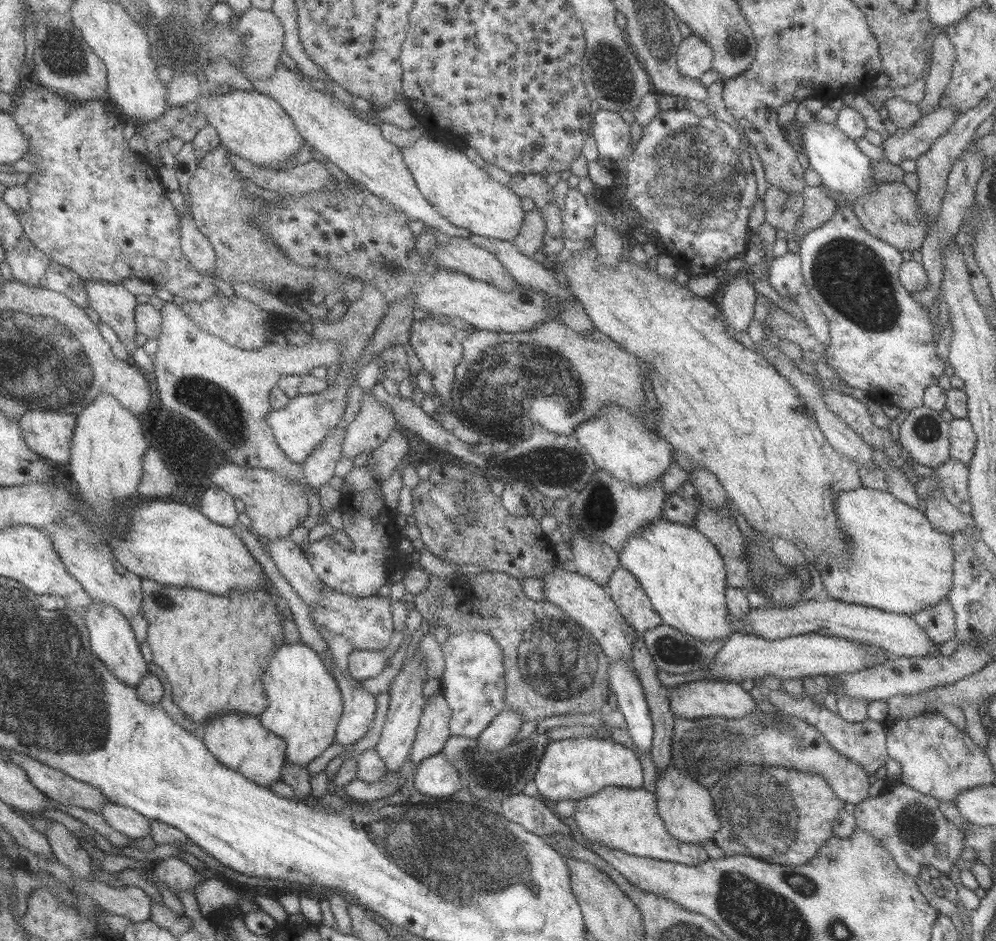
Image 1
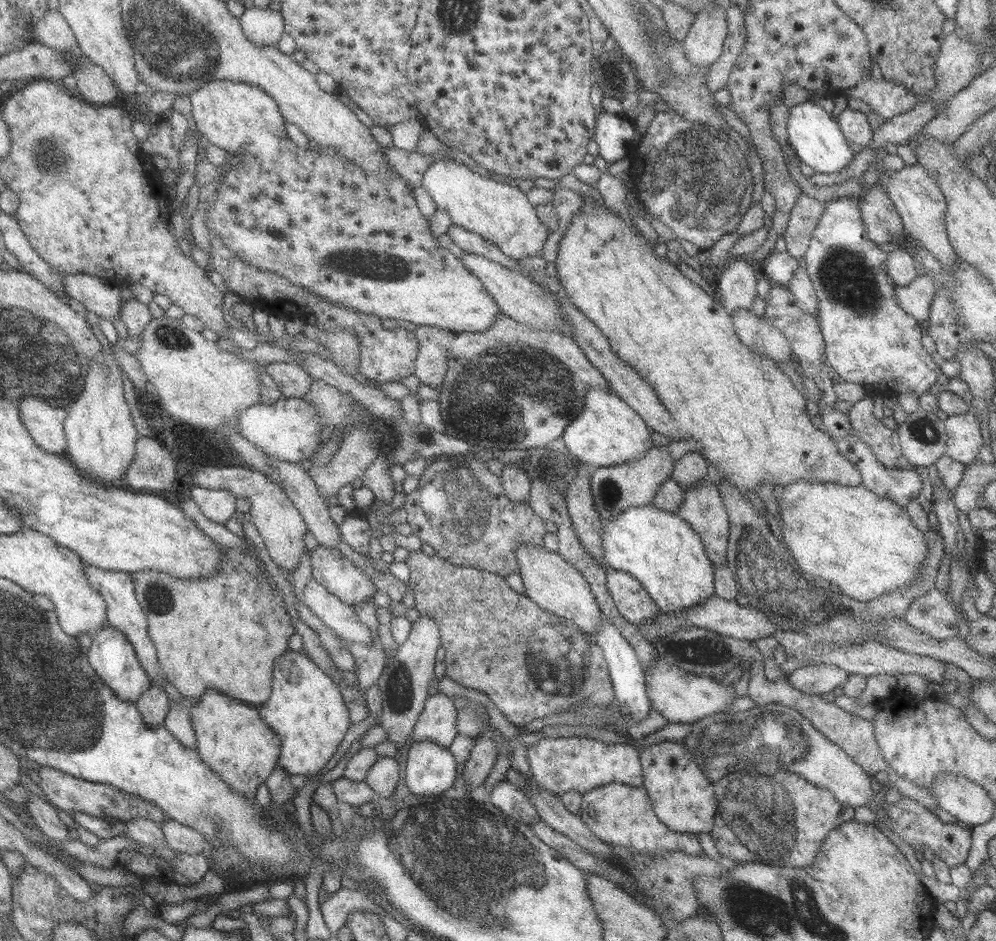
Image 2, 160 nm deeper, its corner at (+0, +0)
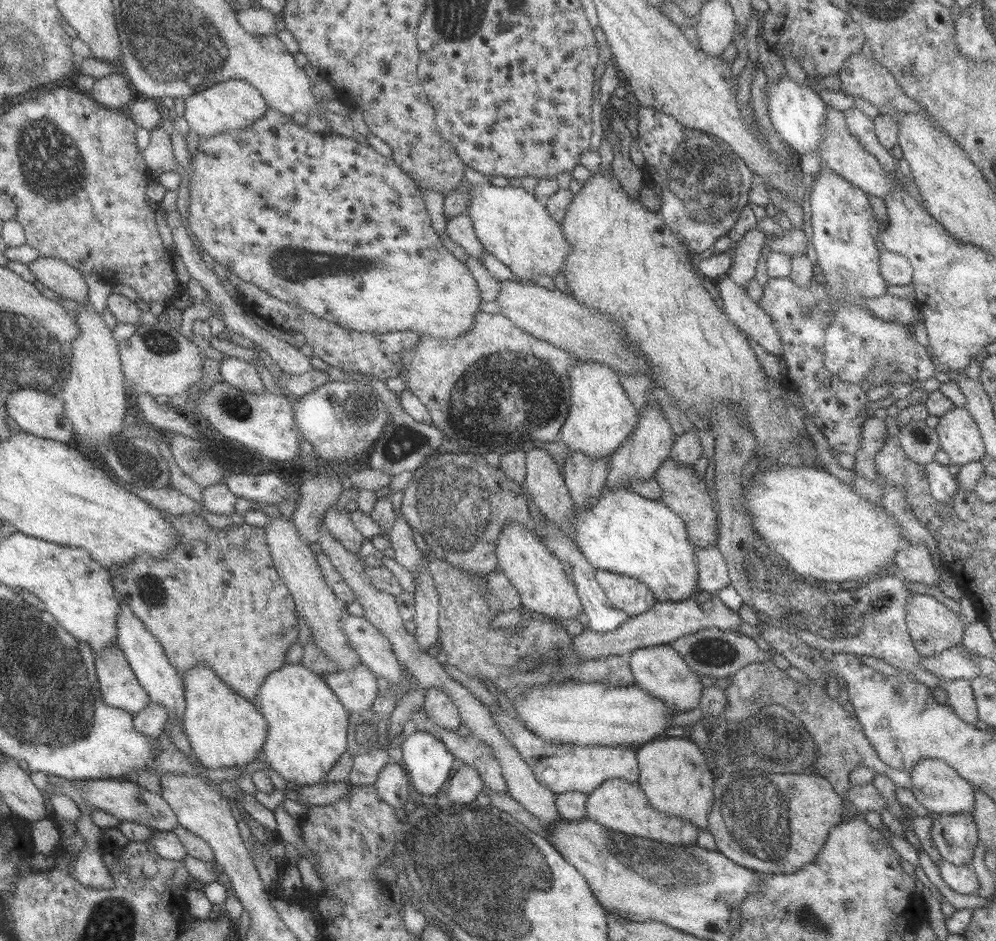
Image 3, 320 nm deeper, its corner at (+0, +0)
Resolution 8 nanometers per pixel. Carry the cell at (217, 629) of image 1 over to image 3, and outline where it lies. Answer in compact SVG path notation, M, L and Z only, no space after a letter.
M164 509L159 511L175 530L179 543L163 559L138 555L120 566L112 566L110 571L114 588L157 638L170 664L181 677L198 662L204 662L226 686L252 701L258 696L266 676L284 667L287 650L297 642L300 632L297 608L273 561L267 532L246 522L212 528L198 513L175 515Z

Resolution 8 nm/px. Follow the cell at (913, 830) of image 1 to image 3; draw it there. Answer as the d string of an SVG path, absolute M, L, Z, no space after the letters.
M944 814L931 824L931 839L942 859L956 866L969 866L979 830L971 814Z

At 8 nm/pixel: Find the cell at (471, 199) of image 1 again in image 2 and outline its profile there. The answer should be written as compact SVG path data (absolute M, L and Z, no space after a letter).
M436 160L422 180L421 188L430 194L438 210L443 210L452 224L474 232L500 248L504 255L514 261L537 255L542 257L548 238L548 228L536 214L536 208L528 201L520 188L507 183L486 179L462 162Z

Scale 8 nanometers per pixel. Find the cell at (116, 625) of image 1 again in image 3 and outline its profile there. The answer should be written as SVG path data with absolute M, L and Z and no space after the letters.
M117 644L96 655L95 668L104 704L120 708L132 716L151 704L149 695L138 683L124 651Z

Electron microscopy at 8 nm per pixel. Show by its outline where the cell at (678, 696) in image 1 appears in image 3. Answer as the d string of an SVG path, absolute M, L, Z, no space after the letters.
M656 645L637 648L627 656L635 684L642 691L664 700L676 714L699 708L703 685L688 667L688 664L670 645Z

